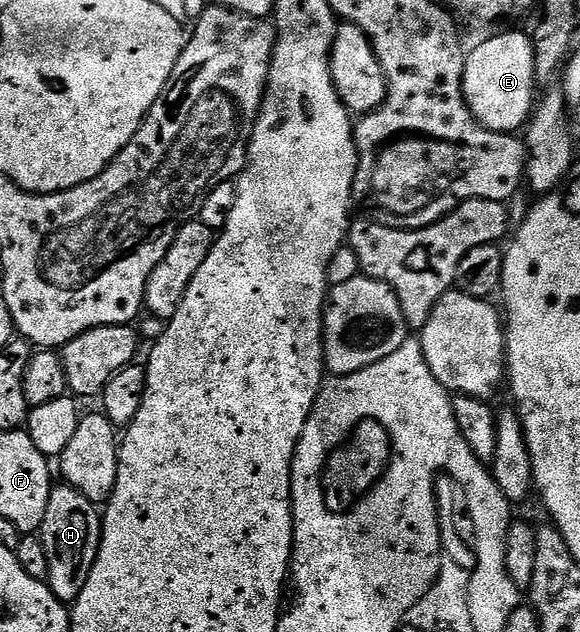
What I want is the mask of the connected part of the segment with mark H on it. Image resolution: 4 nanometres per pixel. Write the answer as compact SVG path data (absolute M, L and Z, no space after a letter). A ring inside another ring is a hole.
M59 483L51 490L49 507L45 507L45 519L41 536L45 555L49 555L47 586L53 595L64 603L73 603L81 595L85 583L89 583L89 571L97 559L99 540L103 534L100 510L81 491L72 485Z

